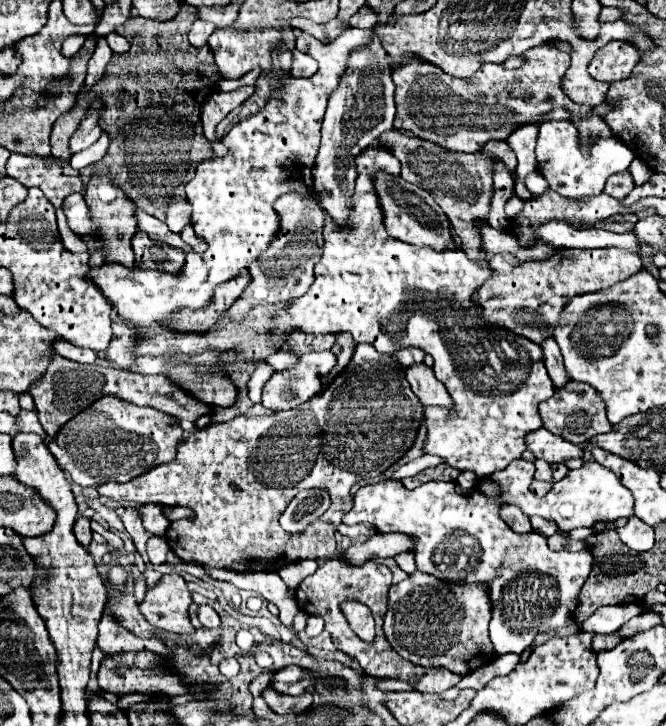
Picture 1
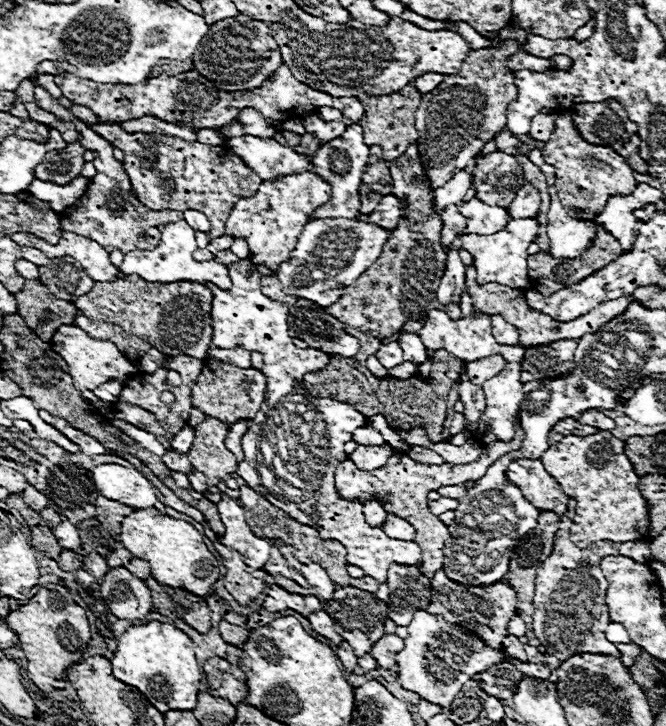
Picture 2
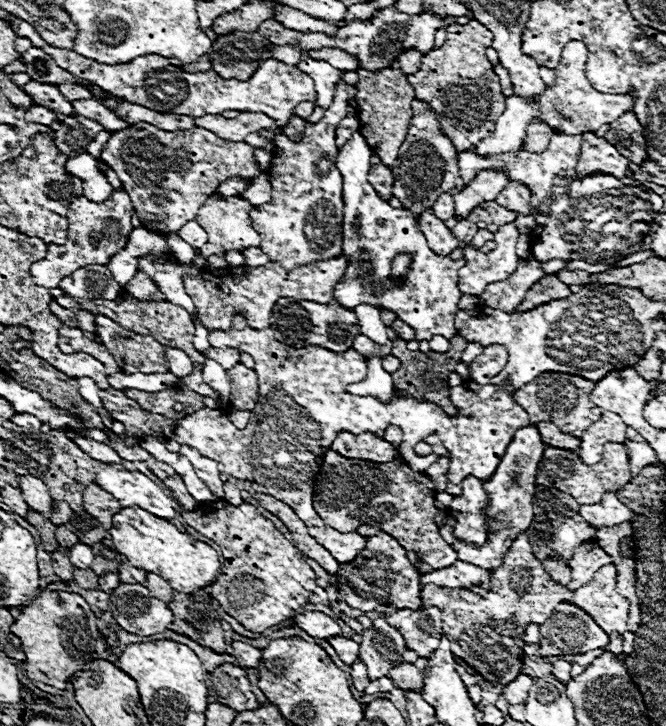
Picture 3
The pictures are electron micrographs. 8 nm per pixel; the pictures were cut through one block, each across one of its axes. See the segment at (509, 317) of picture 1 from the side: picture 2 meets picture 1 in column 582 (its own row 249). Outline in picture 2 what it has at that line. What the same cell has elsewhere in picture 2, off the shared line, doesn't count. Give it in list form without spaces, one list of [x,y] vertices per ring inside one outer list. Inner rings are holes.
[[[290,174],[276,182],[262,182],[258,192],[250,198],[242,198],[226,220],[226,234],[244,238],[250,246],[252,262],[266,262],[276,270],[280,262],[286,262],[296,246],[302,228],[308,224],[308,214],[328,202],[328,182],[316,174]]]

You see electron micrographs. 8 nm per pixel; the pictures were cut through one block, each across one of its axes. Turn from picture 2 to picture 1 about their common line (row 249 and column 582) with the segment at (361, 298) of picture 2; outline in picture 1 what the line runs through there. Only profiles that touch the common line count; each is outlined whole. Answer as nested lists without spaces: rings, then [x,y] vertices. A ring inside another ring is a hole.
[[[574,380],[568,382],[564,388],[556,390],[550,400],[540,404],[540,418],[552,434],[572,444],[584,444],[592,436],[610,432],[612,428],[612,424],[606,420],[606,408],[602,408],[602,398],[588,384],[574,382]]]

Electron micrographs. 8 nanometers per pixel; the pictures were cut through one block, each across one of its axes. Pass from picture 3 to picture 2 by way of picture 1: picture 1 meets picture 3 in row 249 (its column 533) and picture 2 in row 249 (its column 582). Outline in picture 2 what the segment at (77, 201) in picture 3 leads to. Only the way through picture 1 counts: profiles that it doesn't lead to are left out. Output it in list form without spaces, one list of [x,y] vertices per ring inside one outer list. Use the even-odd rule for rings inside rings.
[[[40,86],[34,88],[34,100],[36,100],[38,108],[42,108],[46,112],[52,112],[52,114],[64,118],[64,120],[74,120],[76,129],[82,138],[82,146],[86,150],[94,152],[92,162],[94,162],[94,166],[98,170],[98,174],[90,180],[88,190],[82,194],[82,198],[62,212],[62,230],[76,232],[76,234],[80,234],[84,238],[94,238],[108,252],[120,250],[122,254],[126,254],[128,250],[152,250],[152,248],[156,248],[158,242],[160,242],[160,236],[162,236],[162,228],[166,224],[184,220],[184,214],[176,212],[176,210],[162,210],[162,212],[148,210],[134,196],[132,184],[128,180],[128,174],[124,172],[122,162],[112,156],[112,144],[110,142],[100,142],[104,138],[88,128],[82,120],[70,114],[64,106],[60,106],[58,100],[52,98],[44,88],[40,88]],[[112,218],[114,218],[114,226],[112,226]],[[98,236],[104,236],[108,240],[100,240]]]

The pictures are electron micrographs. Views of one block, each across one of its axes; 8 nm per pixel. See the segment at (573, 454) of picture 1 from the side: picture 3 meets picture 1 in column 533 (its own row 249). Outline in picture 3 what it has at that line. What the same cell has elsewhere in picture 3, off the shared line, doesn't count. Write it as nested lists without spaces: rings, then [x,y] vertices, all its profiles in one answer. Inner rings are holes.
[[[424,210],[420,214],[420,230],[424,230],[424,236],[428,238],[428,246],[432,246],[436,254],[448,256],[458,246],[458,240],[452,236],[452,232],[430,210]]]

